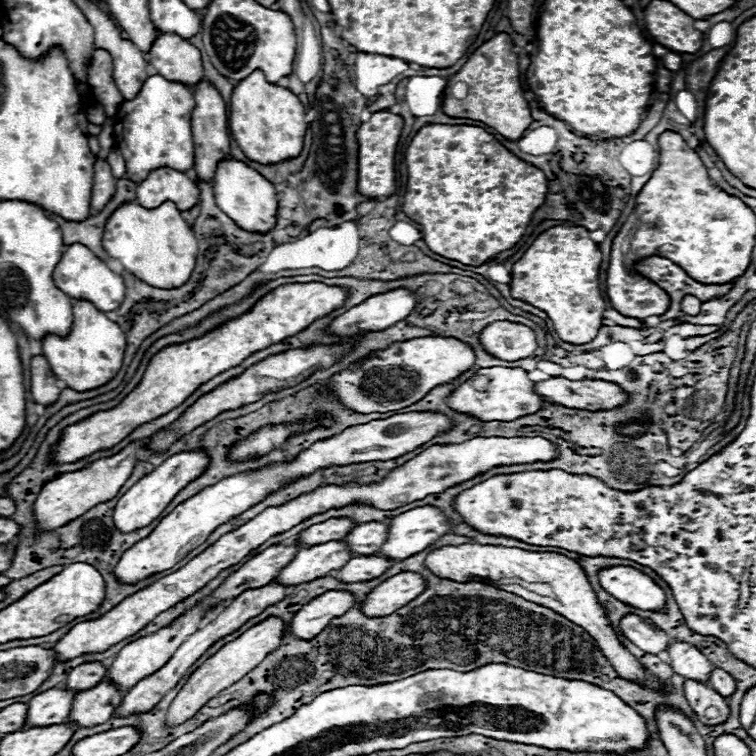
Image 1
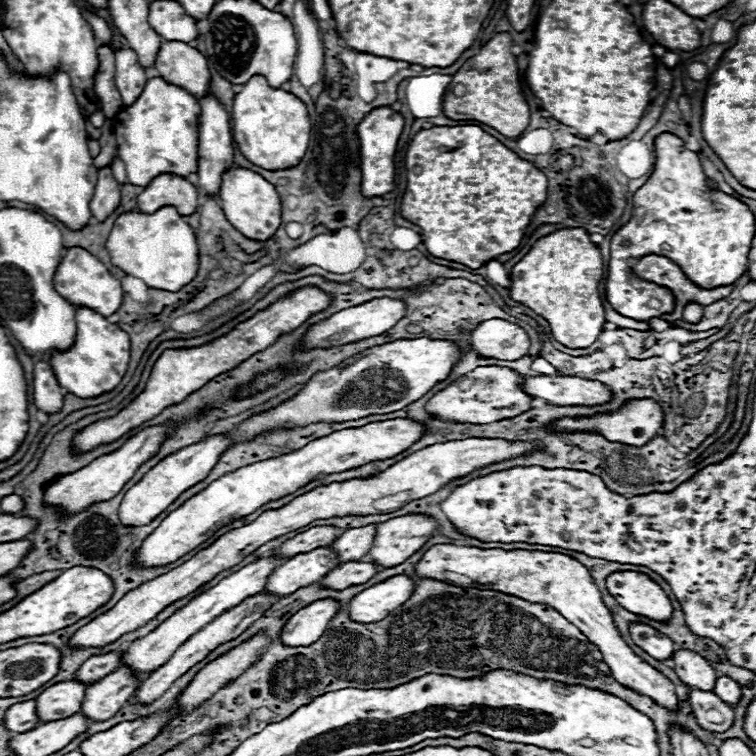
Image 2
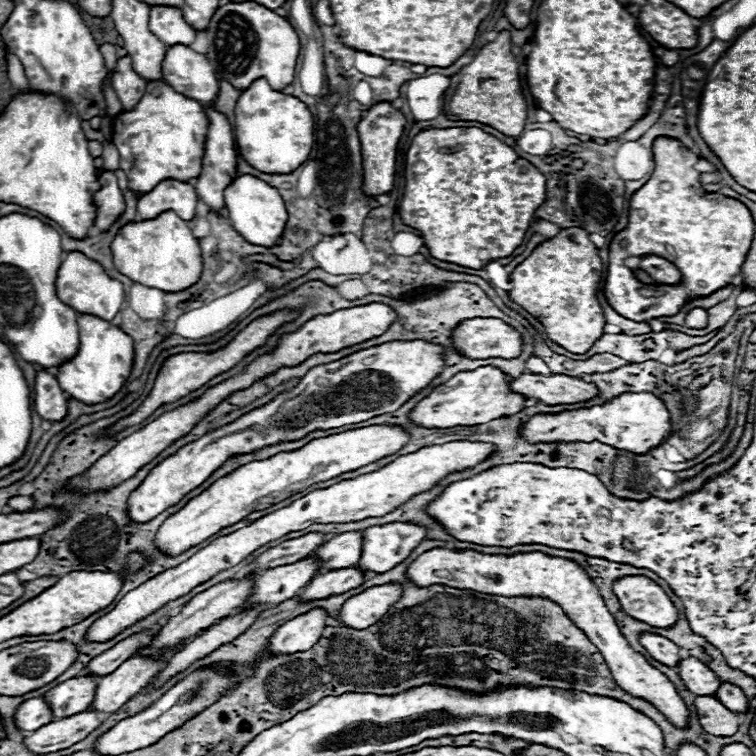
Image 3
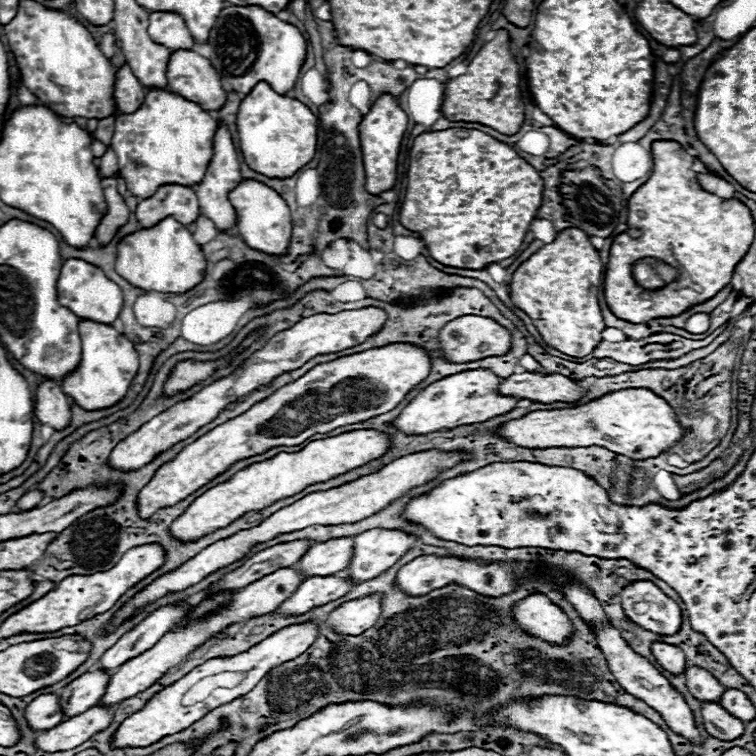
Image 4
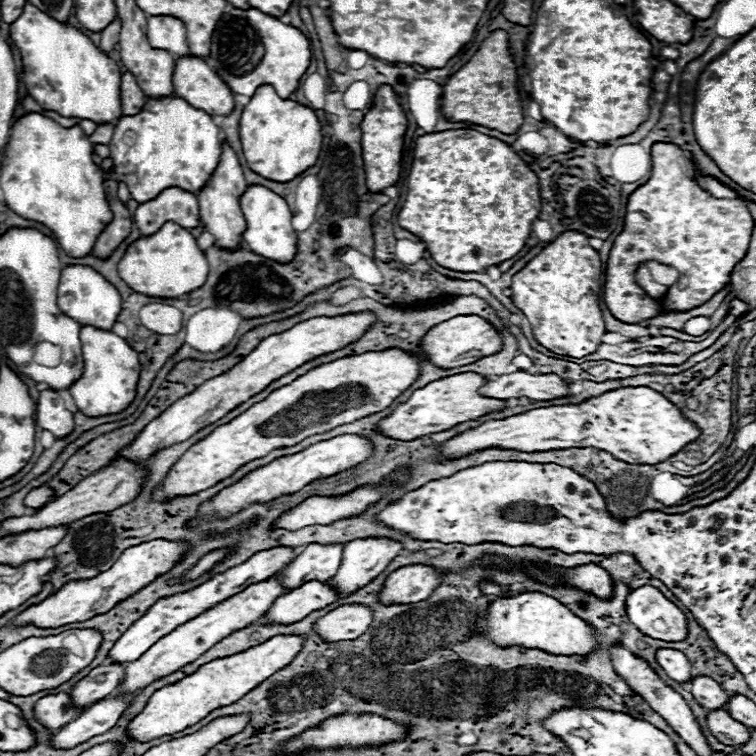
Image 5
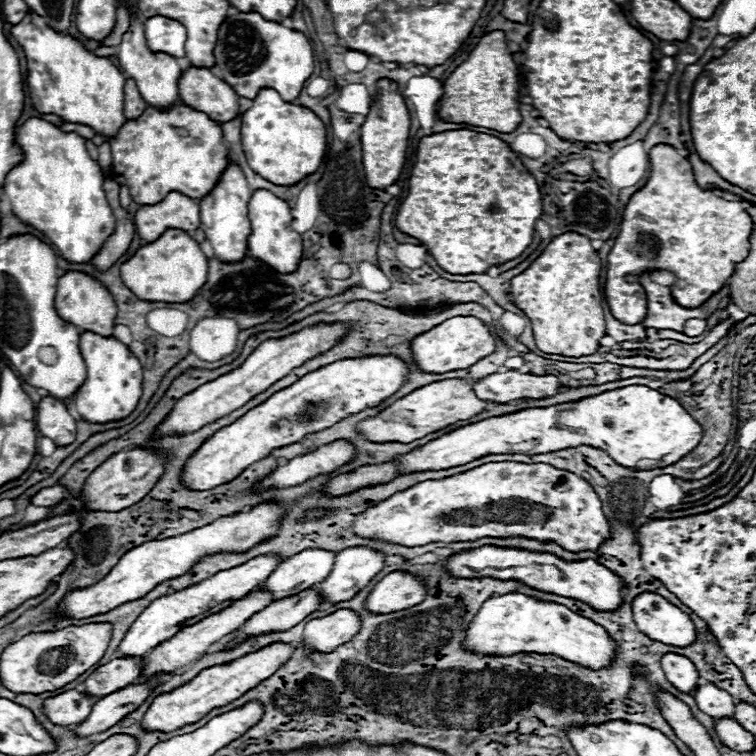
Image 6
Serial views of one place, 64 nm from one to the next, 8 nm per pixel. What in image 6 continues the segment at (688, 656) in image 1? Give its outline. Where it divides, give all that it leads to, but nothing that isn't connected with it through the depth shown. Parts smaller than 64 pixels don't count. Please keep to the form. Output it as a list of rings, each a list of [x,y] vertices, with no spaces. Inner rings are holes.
[[[704,682],[700,684],[700,688],[696,688],[694,692],[694,698],[698,702],[698,708],[712,716],[714,720],[720,720],[720,718],[734,718],[734,700],[728,692],[716,688],[714,684],[710,682]]]

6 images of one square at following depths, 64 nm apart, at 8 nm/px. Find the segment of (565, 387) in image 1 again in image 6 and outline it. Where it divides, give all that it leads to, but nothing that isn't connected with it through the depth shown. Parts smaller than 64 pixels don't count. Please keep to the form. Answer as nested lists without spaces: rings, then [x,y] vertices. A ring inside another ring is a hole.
[[[510,370],[510,372],[494,372],[474,380],[472,390],[480,400],[506,404],[520,398],[538,400],[554,396],[554,392],[558,390],[558,380],[554,374],[534,376]]]

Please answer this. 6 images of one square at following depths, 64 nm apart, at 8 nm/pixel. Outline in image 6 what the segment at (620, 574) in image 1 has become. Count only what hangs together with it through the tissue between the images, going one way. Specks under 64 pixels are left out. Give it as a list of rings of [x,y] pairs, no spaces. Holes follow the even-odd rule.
[[[640,594],[634,600],[632,612],[636,626],[646,636],[652,636],[652,640],[678,648],[686,648],[696,642],[696,628],[690,616],[658,594]]]

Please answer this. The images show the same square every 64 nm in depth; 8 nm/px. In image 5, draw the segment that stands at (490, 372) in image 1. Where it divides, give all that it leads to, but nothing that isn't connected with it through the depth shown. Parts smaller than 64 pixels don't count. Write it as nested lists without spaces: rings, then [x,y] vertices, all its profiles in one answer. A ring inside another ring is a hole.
[[[466,372],[466,374],[456,374],[456,376],[448,376],[448,378],[440,378],[436,382],[430,382],[428,386],[414,390],[406,402],[398,404],[392,410],[392,414],[382,418],[378,422],[378,430],[384,436],[394,438],[394,440],[414,440],[414,438],[420,438],[426,434],[448,430],[466,420],[476,420],[488,412],[502,410],[506,406],[504,400],[486,398],[486,396],[478,394],[478,388],[480,388],[480,384],[484,384],[484,380],[486,380],[484,376]]]

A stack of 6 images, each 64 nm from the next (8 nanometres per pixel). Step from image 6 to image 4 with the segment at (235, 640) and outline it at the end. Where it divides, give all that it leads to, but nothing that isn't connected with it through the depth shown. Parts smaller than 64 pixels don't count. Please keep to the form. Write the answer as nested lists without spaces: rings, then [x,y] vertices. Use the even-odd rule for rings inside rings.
[[[312,576],[304,580],[296,588],[296,592],[280,604],[280,612],[284,616],[298,616],[316,606],[328,604],[344,596],[344,592],[350,592],[352,588],[354,584],[350,580],[338,578],[338,576]]]

